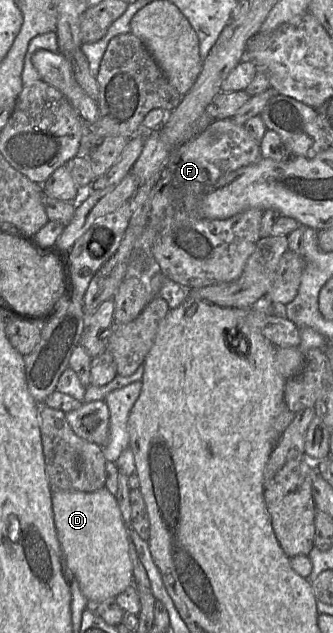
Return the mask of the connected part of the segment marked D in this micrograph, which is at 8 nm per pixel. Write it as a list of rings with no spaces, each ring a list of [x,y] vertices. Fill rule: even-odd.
[[[103,487],[94,492],[53,492],[57,537],[66,566],[88,601],[116,598],[133,584],[130,528],[124,522],[116,495]]]

